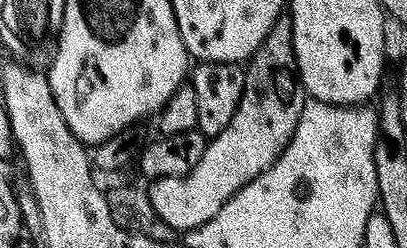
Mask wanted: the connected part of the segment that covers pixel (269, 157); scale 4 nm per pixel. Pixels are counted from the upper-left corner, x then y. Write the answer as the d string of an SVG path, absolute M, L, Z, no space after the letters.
M280 16L275 21L273 28L269 28L269 36L265 36L261 48L257 48L245 69L247 79L241 104L237 104L229 128L208 141L205 156L197 160L197 168L180 178L156 178L150 183L149 193L157 216L178 232L213 220L225 200L276 162L297 128L305 91L295 69L290 17Z

